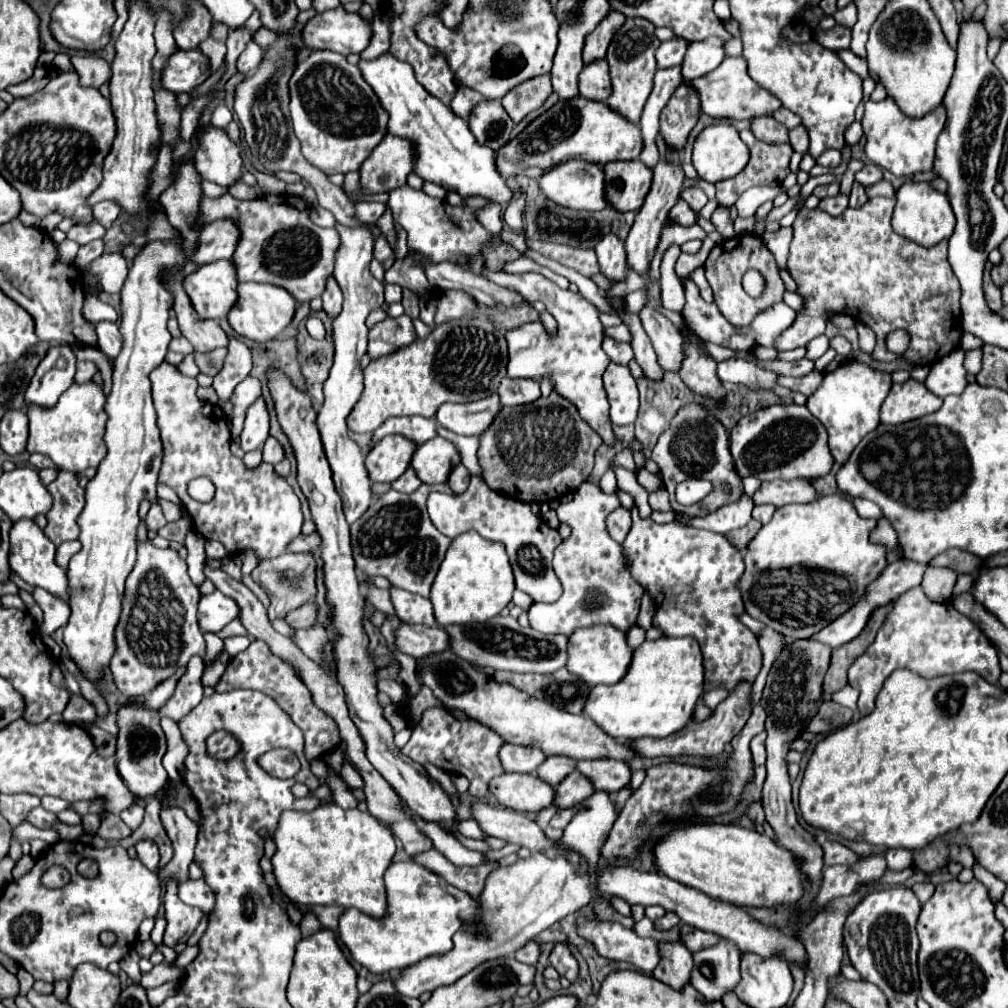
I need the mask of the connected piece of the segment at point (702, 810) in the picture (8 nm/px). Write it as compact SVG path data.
M754 705L750 719L746 721L744 729L734 737L732 747L734 753L728 757L728 763L724 767L718 767L714 771L706 771L700 767L690 765L678 765L678 763L662 763L658 767L652 767L646 771L646 777L642 785L628 797L622 813L618 815L604 847L602 855L608 863L612 863L618 857L634 859L644 843L652 837L652 827L662 823L662 819L680 819L680 817L714 817L722 815L738 803L738 797L744 789L744 785L752 779L752 757L750 757L750 739L764 731L766 711L762 705Z

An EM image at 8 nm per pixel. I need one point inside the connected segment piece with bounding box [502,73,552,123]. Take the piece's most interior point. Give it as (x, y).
(529, 95)

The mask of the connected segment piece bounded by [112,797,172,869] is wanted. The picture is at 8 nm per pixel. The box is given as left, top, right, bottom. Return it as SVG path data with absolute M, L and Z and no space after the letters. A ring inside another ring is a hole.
M148 797L146 799L146 813L144 813L144 821L138 829L132 831L130 837L126 839L116 839L112 843L122 845L122 847L130 847L134 843L138 843L140 839L150 839L158 845L160 849L160 869L170 861L172 849L170 849L170 839L166 835L166 831L162 829L162 821L160 821L160 801L156 797Z

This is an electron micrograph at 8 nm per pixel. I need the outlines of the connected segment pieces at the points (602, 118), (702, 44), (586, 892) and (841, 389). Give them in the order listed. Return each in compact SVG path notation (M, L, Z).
M572 97L558 101L554 107L538 115L528 127L512 137L502 149L496 151L496 171L500 177L530 177L538 179L544 171L554 165L584 157L590 163L610 163L610 161L628 161L636 159L642 151L640 125L630 125L624 117L614 113L606 103L588 101L586 97Z
M710 37L706 41L696 41L688 45L684 63L682 63L682 77L684 81L692 81L694 77L702 77L716 69L724 59L724 41L718 37Z
M534 853L528 859L518 859L514 865L496 867L488 875L486 887L480 895L480 901L482 901L482 907L484 907L484 913L480 917L480 923L484 925L482 931L468 933L466 929L462 929L462 933L454 935L454 949L452 951L440 953L440 955L434 955L434 957L426 957L418 965L410 965L408 969L402 969L402 971L394 973L390 979L394 981L396 991L402 993L404 997L420 997L424 991L434 991L436 987L450 985L450 983L458 981L460 977L470 973L474 967L478 967L482 961L490 961L494 957L510 957L514 953L514 949L520 949L528 939L534 939L540 931L548 929L552 923L560 921L568 913L574 913L576 909L588 905L590 899L592 899L592 893L590 893L588 869L576 871L564 857L548 859L542 853Z
M844 361L842 367L838 367L832 373L824 375L822 385L816 389L814 395L808 397L806 407L828 431L828 445L832 451L832 457L836 463L844 463L846 457L852 453L852 449L858 445L858 441L878 427L880 419L880 405L884 403L886 395L890 393L890 373L874 371L864 363L856 361Z

